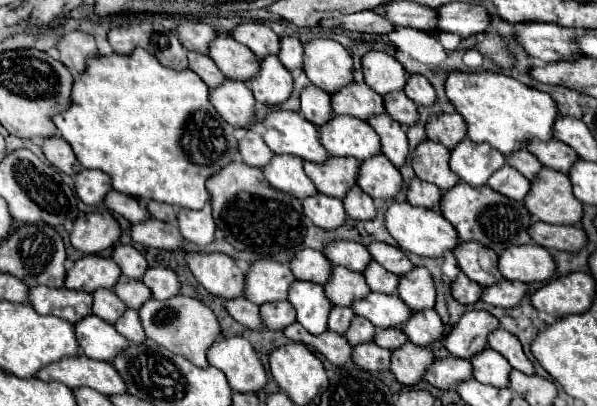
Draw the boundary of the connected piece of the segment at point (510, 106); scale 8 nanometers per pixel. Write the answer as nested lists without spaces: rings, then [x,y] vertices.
[[[452,72],[446,78],[446,96],[464,116],[468,124],[468,138],[478,144],[488,142],[504,156],[524,150],[532,138],[554,138],[552,130],[560,112],[550,94],[530,88],[510,76],[496,72]]]

